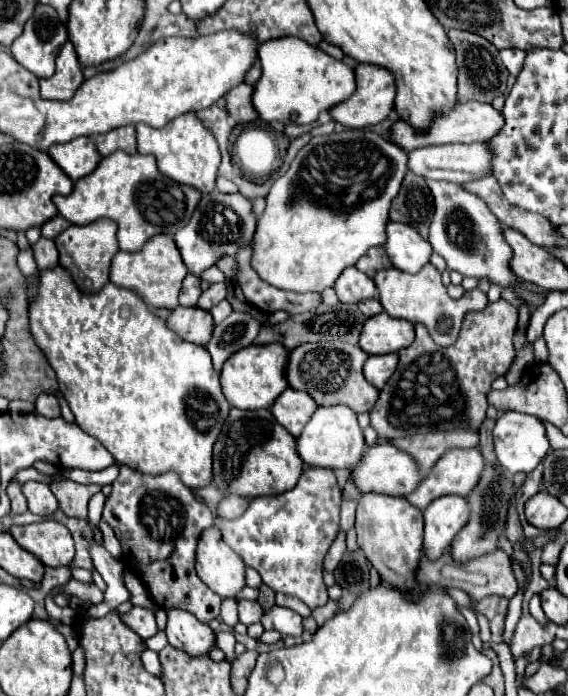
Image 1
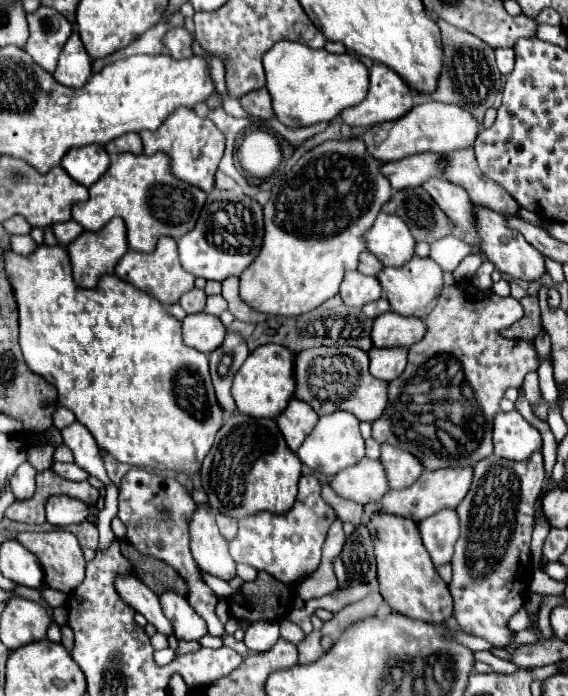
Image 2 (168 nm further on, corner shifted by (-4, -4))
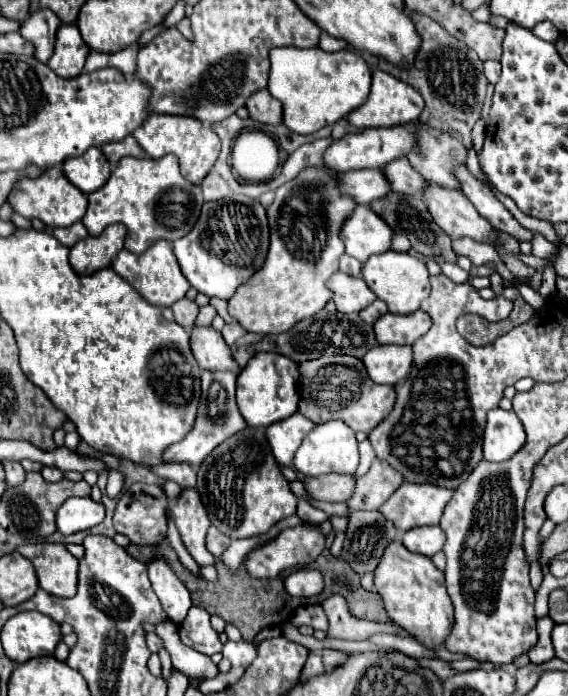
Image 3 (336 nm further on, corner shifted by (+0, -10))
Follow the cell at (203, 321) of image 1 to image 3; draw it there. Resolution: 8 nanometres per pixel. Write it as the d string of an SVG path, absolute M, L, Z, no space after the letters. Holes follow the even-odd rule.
M193 328L191 334L191 348L193 356L199 362L203 370L219 372L219 370L231 370L239 374L239 366L231 356L229 346L225 344L221 332L215 328Z

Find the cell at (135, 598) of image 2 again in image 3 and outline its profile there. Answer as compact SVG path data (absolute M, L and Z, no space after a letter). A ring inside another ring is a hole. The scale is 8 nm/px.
M165 620L161 624L157 624L157 630L155 630L163 642L165 642L165 648L169 650L171 654L171 660L173 660L173 666L185 674L187 678L195 678L195 680L209 680L209 678L215 678L219 674L219 668L211 662L209 656L203 656L199 654L197 650L185 646L181 640L179 640L179 634L177 634L177 626L171 622L171 620Z

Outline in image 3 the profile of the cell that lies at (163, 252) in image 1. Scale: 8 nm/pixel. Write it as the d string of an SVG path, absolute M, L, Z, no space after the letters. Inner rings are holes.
M159 240L155 242L147 252L143 254L133 254L129 250L121 250L113 262L111 268L125 280L129 282L147 302L159 306L159 308L167 308L171 304L175 304L177 300L181 300L185 296L185 292L191 288L187 278L183 276L177 258L173 254L173 246L167 240Z

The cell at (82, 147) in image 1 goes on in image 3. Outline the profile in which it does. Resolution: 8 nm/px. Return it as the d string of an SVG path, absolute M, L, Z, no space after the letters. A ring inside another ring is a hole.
M91 146L87 154L81 154L81 158L67 158L67 162L63 162L63 172L81 192L91 194L109 180L111 164L103 158L99 148Z

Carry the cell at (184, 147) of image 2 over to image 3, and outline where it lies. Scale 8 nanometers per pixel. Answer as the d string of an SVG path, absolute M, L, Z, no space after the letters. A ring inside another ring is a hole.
M149 114L147 122L143 122L143 126L139 126L133 132L133 136L139 142L139 146L147 152L149 158L161 158L165 154L175 154L179 158L183 178L187 178L191 184L203 182L203 178L213 168L213 164L219 156L219 150L221 150L219 136L209 126L203 126L199 120L195 120L191 116Z

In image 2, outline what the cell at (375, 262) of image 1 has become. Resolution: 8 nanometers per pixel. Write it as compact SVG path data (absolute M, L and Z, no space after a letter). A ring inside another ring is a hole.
M363 252L357 270L363 274L369 274L369 276L377 276L383 270L383 264L377 260L377 256L371 256L371 252Z

